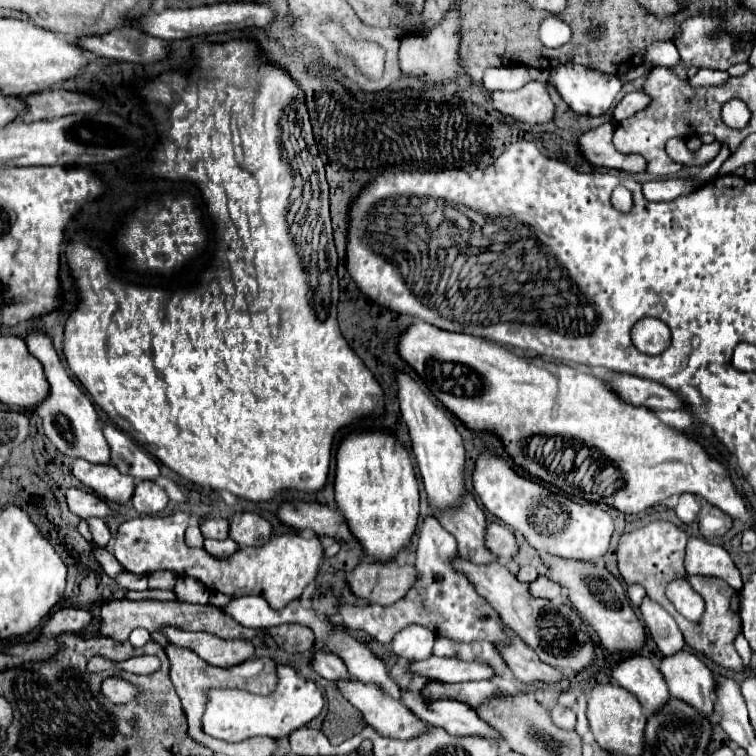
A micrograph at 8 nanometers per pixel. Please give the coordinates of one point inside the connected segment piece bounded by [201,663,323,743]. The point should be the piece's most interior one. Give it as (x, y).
(230, 714)

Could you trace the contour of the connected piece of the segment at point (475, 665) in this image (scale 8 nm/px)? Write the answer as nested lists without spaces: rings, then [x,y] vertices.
[[[427,657],[425,661],[417,661],[411,665],[415,673],[423,673],[429,679],[459,683],[471,679],[493,679],[495,673],[485,665],[485,661],[461,661],[457,657]]]

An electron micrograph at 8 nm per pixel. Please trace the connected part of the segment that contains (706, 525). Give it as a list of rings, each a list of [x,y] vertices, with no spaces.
[[[703,503],[703,509],[699,513],[699,531],[705,539],[723,537],[731,527],[733,527],[733,519],[729,515],[725,515],[715,505]]]

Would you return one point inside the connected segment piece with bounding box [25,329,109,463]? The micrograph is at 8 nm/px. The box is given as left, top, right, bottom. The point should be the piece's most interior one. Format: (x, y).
(69, 419)

